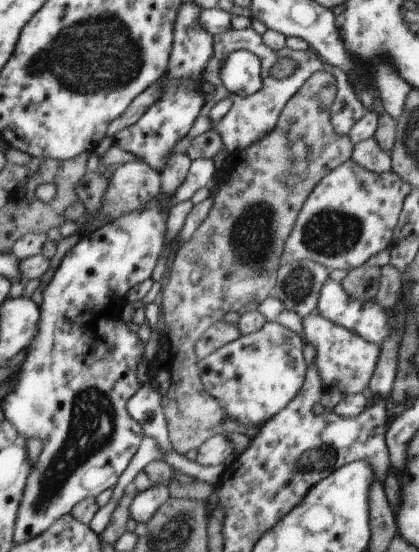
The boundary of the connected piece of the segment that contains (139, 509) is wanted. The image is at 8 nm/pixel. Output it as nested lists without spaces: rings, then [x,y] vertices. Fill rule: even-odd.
[[[153,485],[147,491],[136,493],[129,508],[129,515],[136,522],[146,524],[169,499],[170,493],[168,485]]]

